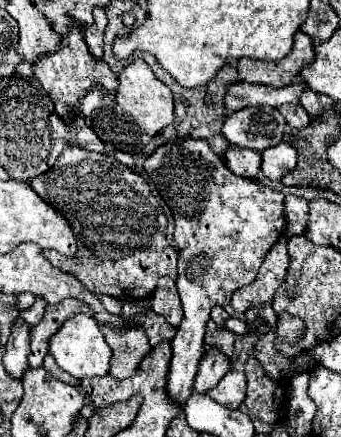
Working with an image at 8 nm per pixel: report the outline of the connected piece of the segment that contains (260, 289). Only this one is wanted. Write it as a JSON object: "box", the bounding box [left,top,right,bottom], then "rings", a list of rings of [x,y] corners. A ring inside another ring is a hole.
{"box":[230,236,290,314],"rings":[[[282,236],[278,238],[278,242],[274,242],[270,252],[266,254],[258,278],[234,294],[230,302],[234,312],[244,314],[248,308],[272,304],[278,286],[282,286],[282,280],[286,280],[288,268],[290,268],[290,254],[286,248],[286,238]]]}

